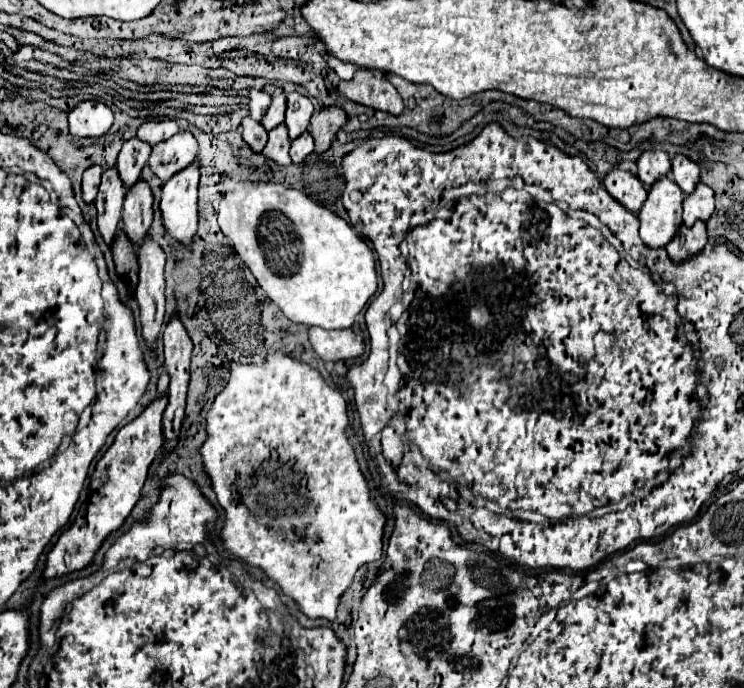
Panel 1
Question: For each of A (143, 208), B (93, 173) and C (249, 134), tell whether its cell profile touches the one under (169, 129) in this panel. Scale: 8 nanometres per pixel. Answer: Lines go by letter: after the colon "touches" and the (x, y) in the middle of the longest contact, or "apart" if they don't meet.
A: apart
B: apart
C: apart

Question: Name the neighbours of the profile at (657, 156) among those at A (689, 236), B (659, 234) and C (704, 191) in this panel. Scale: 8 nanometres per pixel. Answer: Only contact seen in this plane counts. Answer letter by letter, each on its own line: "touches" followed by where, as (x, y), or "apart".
A: apart
B: touches (657, 179)
C: apart

